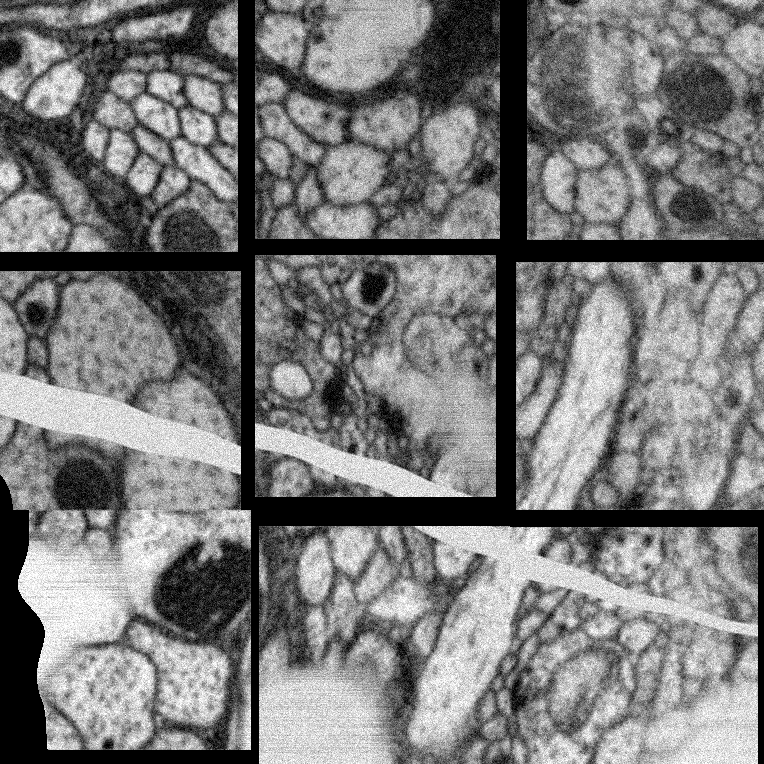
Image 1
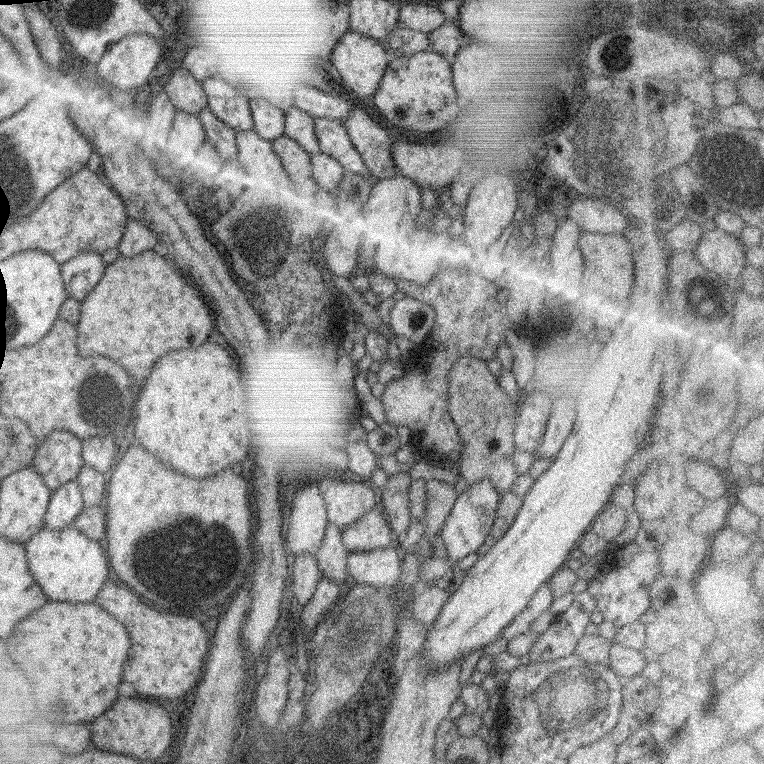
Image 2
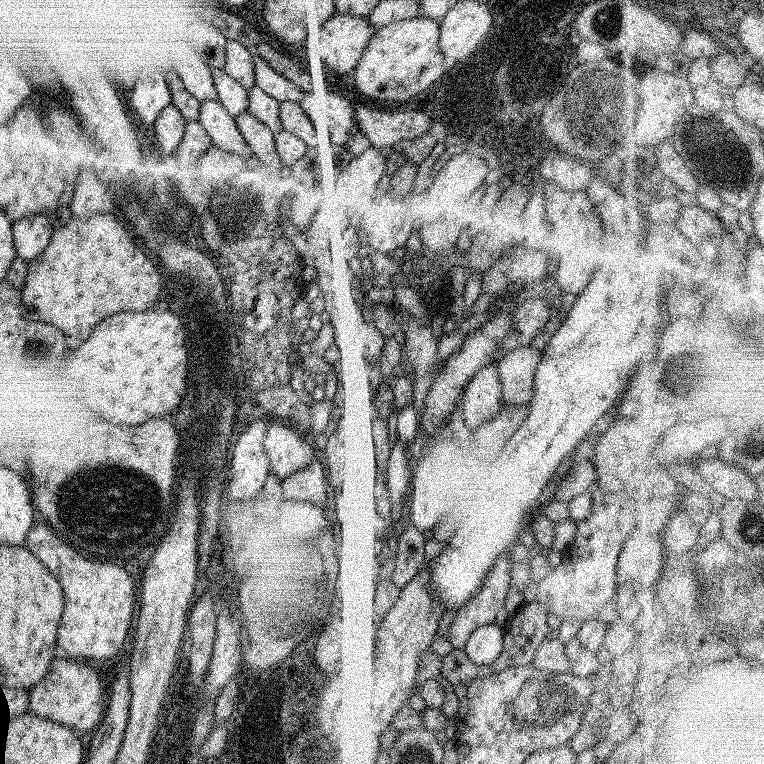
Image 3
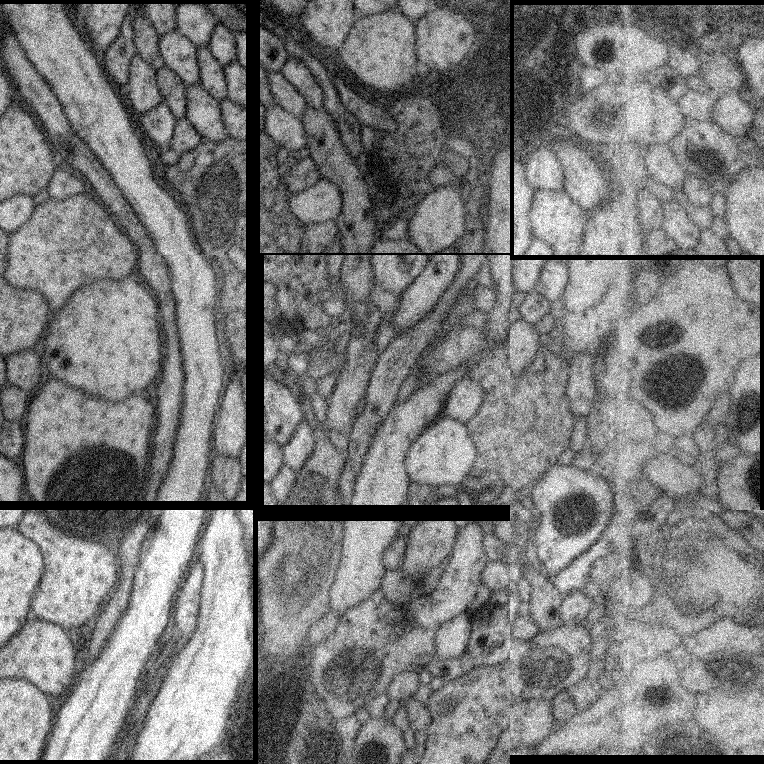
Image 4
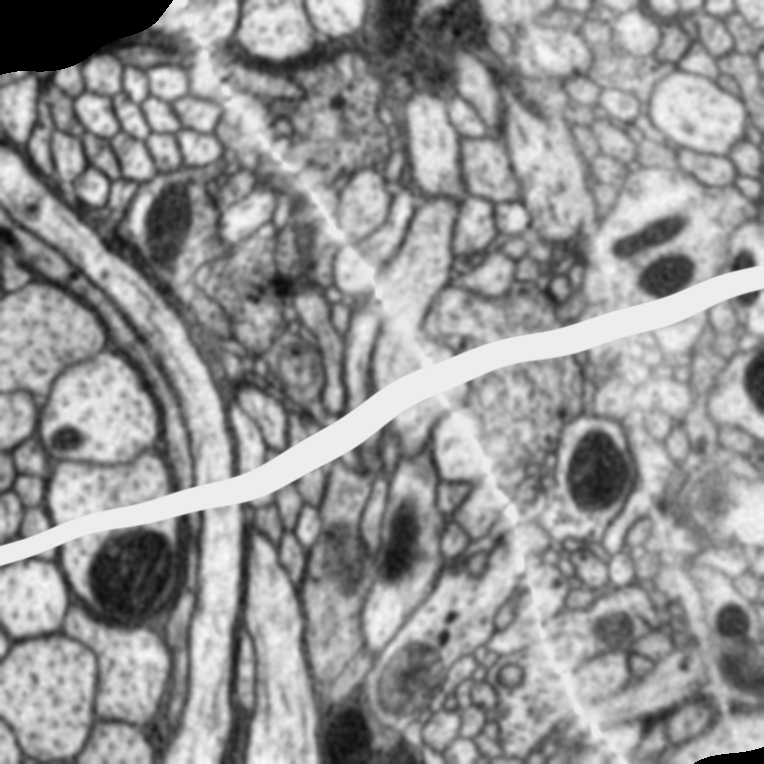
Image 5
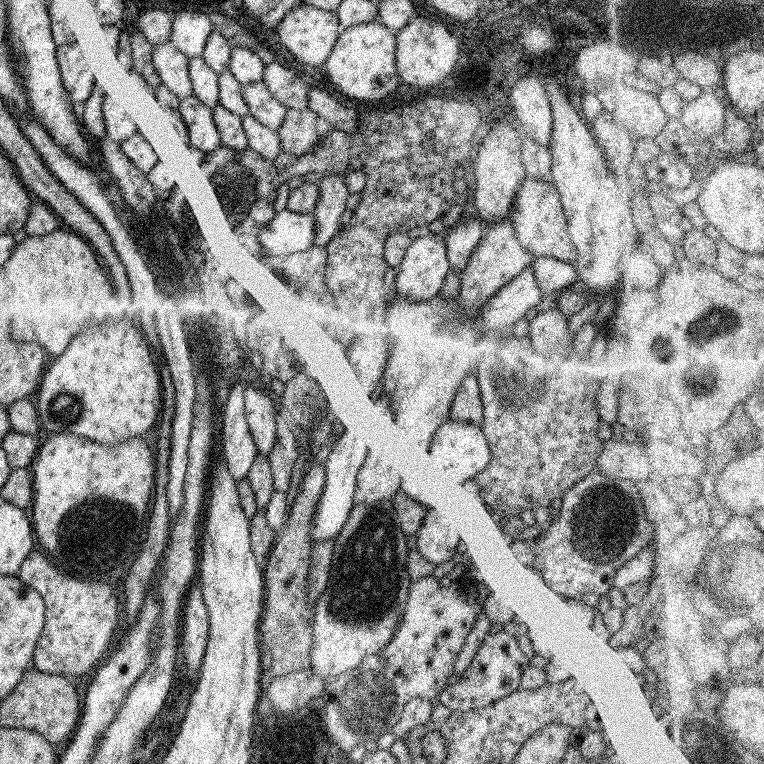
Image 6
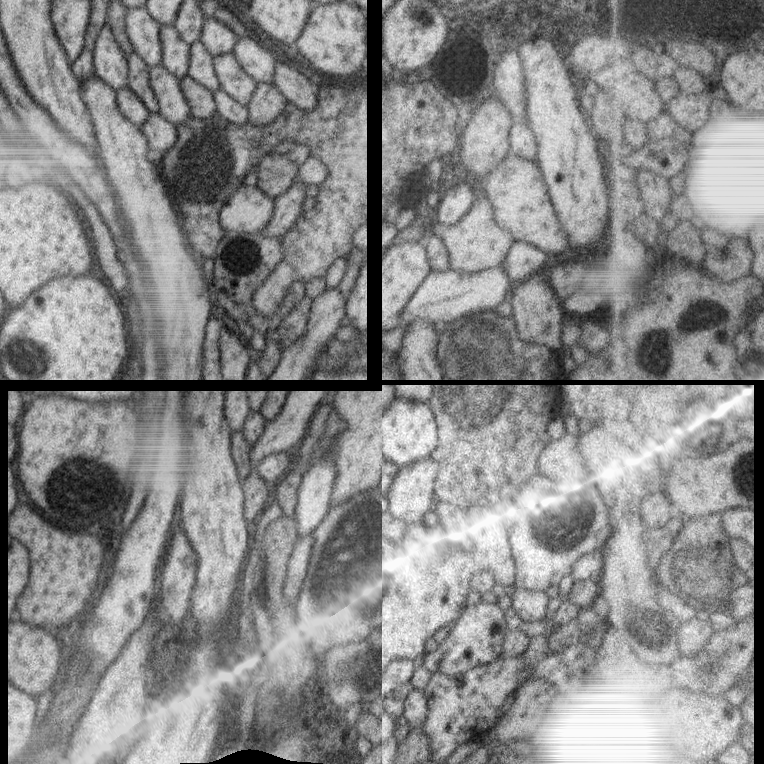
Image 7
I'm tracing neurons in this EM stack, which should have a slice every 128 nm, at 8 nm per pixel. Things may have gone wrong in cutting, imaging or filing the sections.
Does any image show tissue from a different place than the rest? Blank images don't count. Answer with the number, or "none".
none

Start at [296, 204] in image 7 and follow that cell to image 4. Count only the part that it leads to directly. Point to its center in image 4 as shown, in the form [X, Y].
[350, 129]

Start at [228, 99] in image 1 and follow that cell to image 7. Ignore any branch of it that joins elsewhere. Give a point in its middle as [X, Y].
[218, 38]

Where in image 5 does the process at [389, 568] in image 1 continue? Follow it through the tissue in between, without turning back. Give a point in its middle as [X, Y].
[311, 484]

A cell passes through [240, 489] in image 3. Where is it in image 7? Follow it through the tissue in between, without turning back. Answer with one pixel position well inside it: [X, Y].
[236, 407]

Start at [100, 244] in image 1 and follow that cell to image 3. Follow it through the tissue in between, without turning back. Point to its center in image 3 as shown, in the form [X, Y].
[91, 195]

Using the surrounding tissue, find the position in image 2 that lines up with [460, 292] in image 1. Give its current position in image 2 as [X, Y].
[505, 346]

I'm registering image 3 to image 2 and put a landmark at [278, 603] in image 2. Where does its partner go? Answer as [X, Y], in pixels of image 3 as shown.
[215, 563]

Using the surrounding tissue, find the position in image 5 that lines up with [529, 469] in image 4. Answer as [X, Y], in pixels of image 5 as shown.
[552, 429]

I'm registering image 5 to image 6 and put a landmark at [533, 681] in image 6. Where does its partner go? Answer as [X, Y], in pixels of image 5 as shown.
[578, 604]

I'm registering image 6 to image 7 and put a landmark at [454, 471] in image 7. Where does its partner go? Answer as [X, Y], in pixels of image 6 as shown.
[502, 479]

